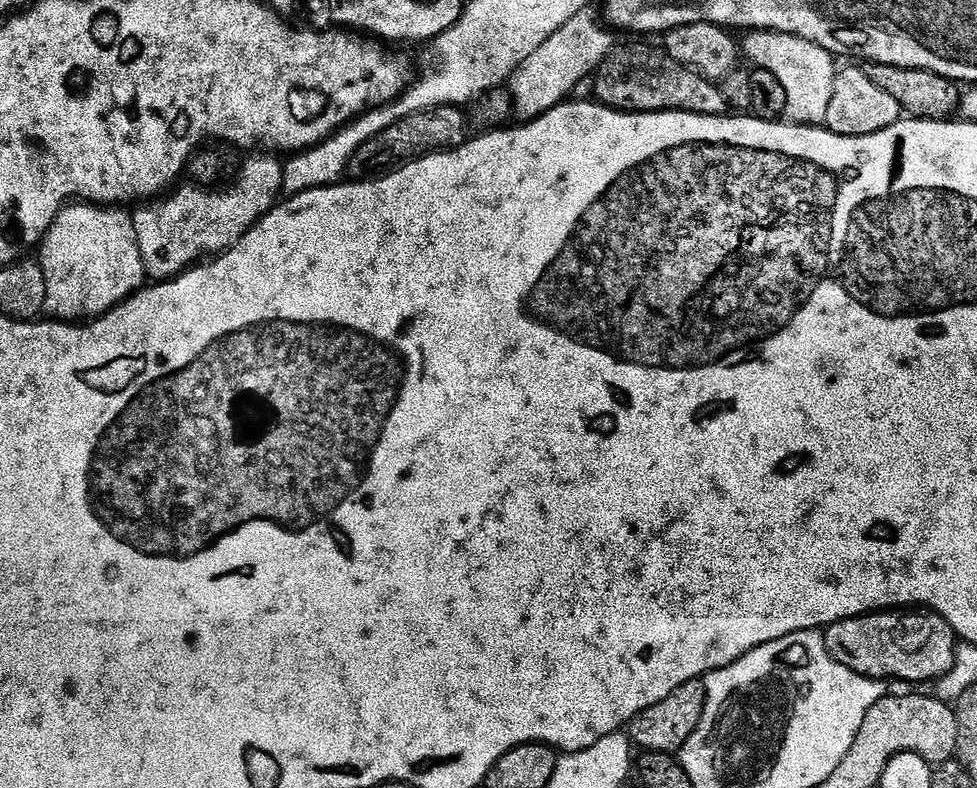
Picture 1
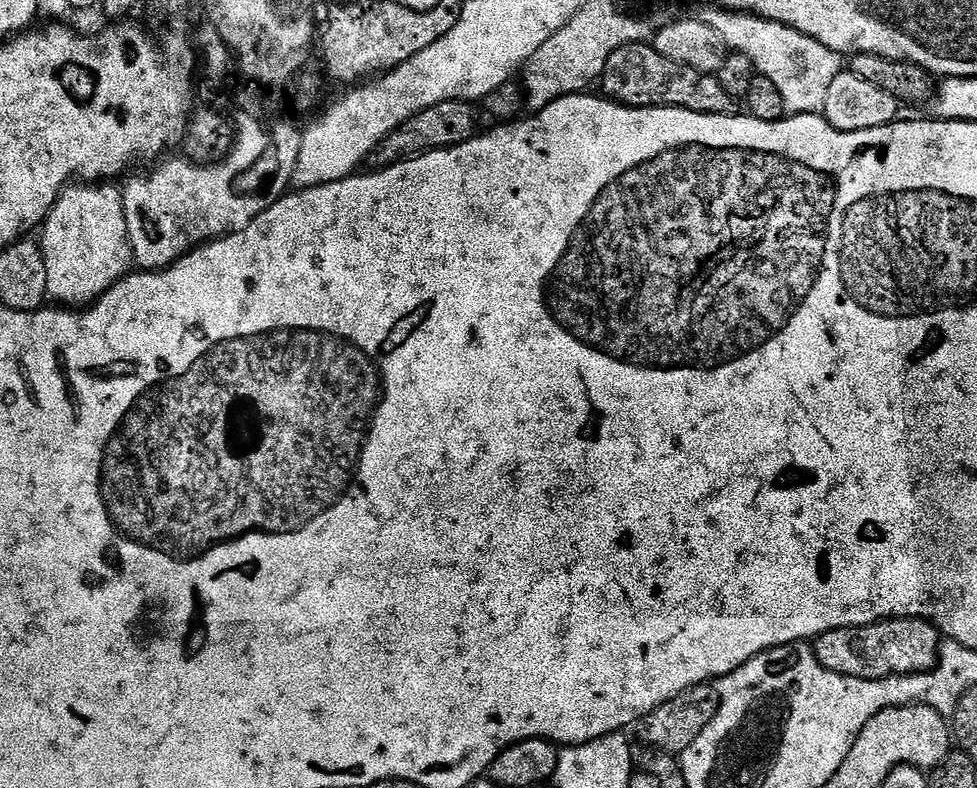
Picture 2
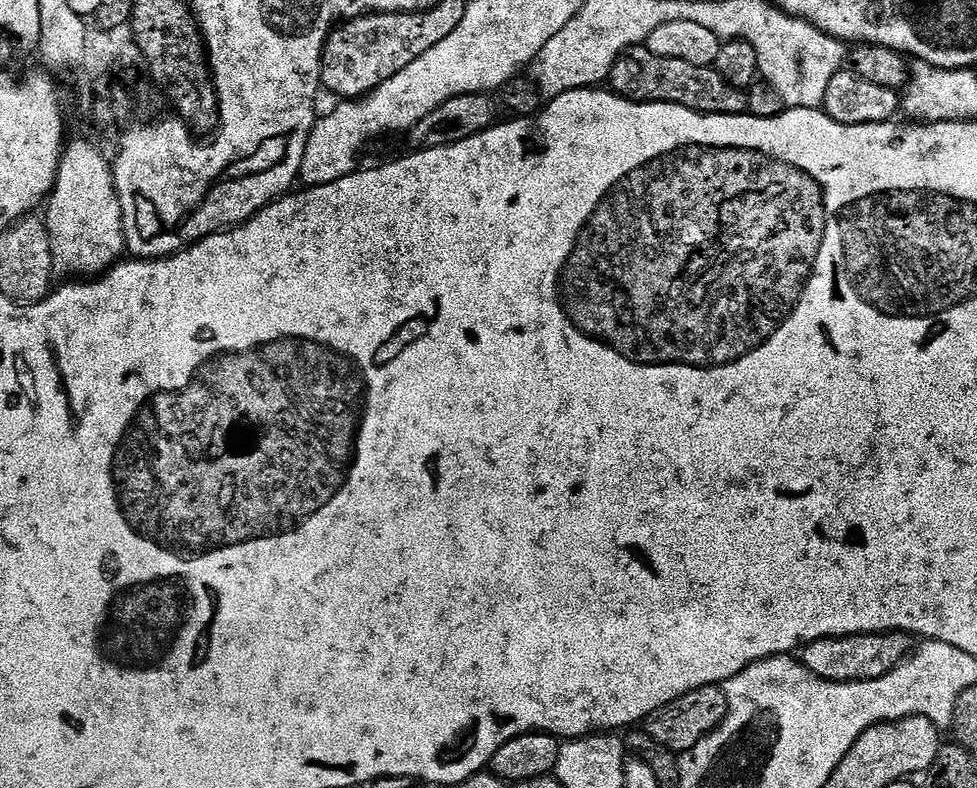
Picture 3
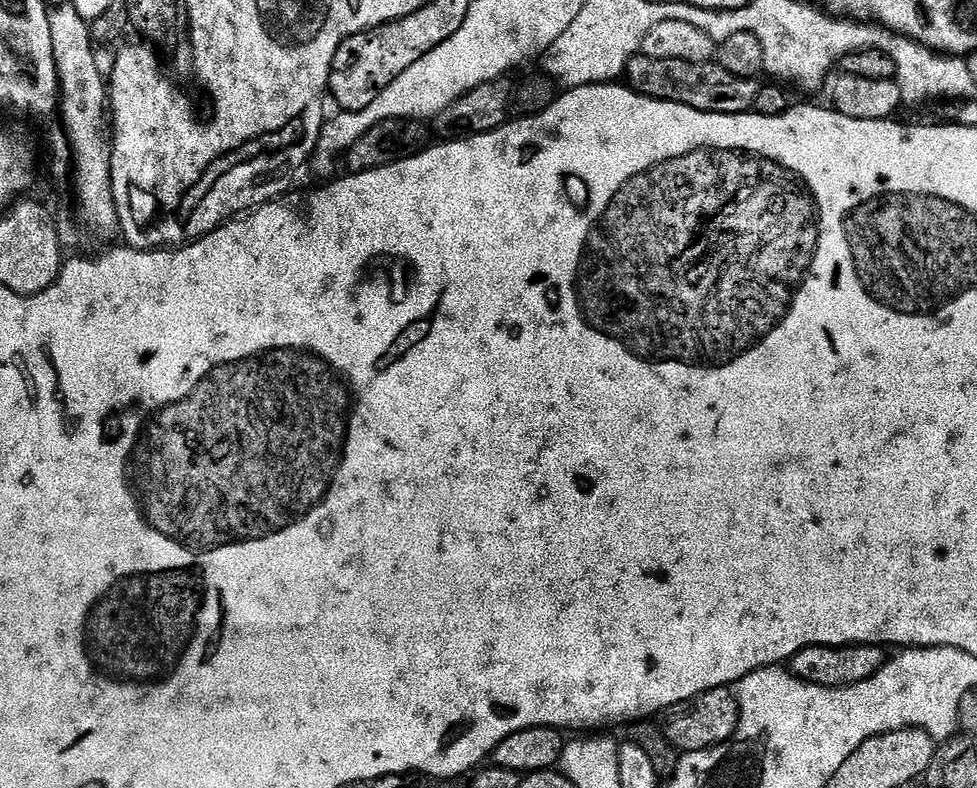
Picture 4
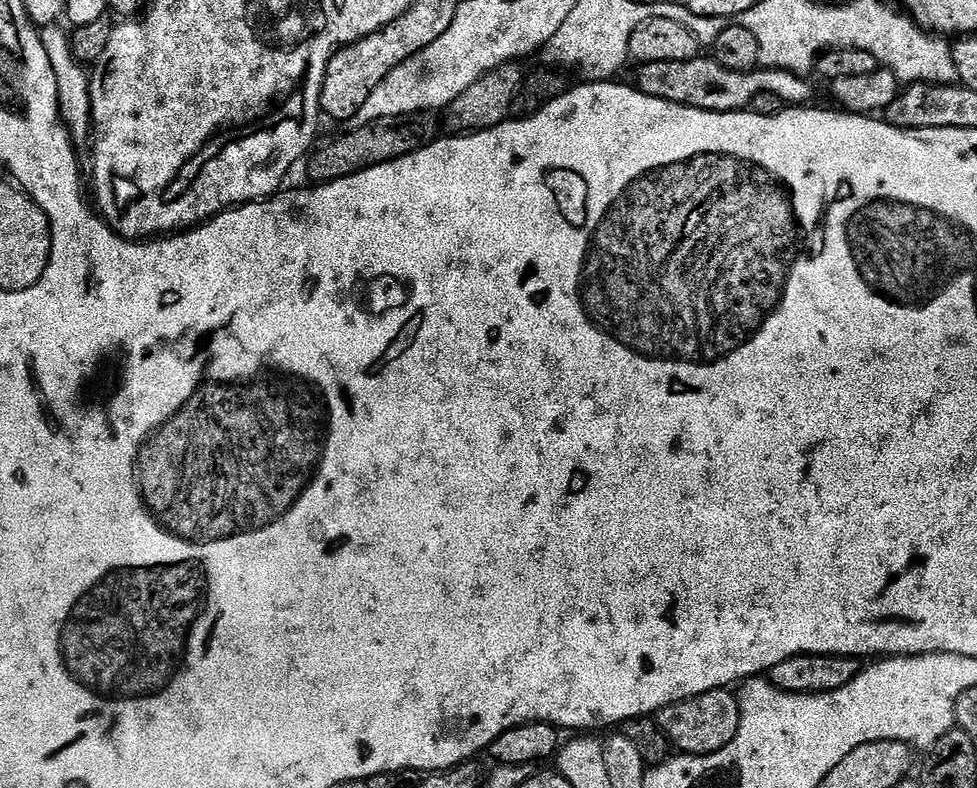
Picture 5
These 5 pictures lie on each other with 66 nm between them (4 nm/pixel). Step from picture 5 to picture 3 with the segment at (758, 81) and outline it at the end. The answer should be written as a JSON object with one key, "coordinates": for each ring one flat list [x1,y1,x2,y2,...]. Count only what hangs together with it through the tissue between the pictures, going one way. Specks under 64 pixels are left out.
{"coordinates":[[646,46,627,48,614,62,607,78,611,91,626,100,635,100,637,104,673,104,702,112,705,116,738,116,748,111,748,94,745,89,735,88,726,82,716,67,693,66,691,62,682,62,682,58,658,58]]}

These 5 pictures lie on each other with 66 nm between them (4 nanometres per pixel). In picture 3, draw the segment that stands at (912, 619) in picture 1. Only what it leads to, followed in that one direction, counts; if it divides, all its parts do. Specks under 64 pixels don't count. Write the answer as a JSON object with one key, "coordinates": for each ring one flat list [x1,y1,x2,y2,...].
{"coordinates":[[875,632,861,636,827,636,803,645,802,662,818,678,830,682,853,684,859,680,877,680,890,674,907,660,914,648,913,637,907,632]]}

